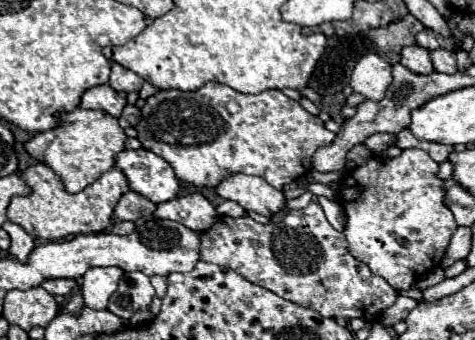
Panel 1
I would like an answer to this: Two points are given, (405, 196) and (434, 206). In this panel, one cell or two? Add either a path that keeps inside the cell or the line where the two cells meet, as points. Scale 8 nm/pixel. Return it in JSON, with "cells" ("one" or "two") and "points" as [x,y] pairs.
{"cells":"one","points":[[419,200]]}

